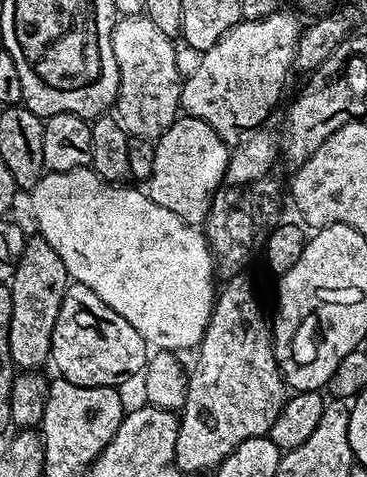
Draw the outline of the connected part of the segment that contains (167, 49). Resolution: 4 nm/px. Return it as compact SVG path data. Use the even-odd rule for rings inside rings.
M146 17L120 18L111 39L113 57L117 57L119 66L119 97L114 105L117 118L128 136L158 140L181 115L183 84L179 67L175 64L176 44Z

